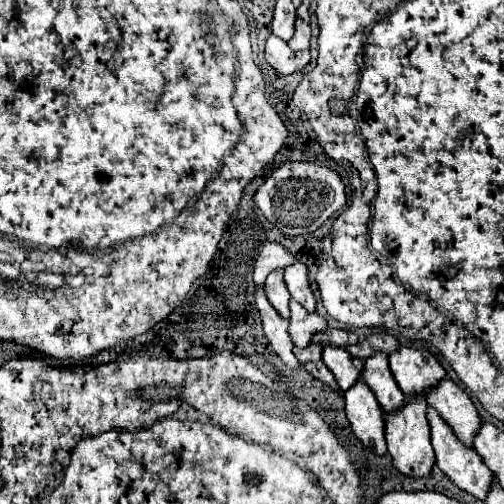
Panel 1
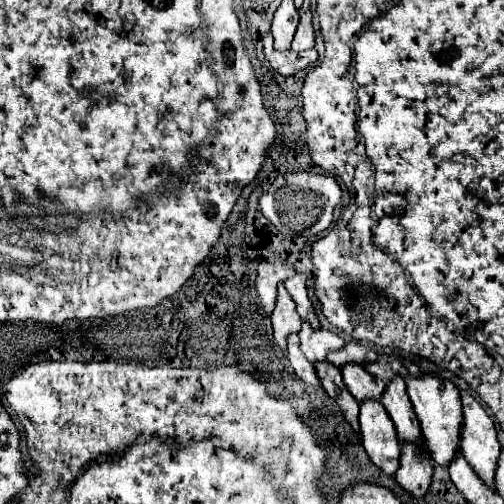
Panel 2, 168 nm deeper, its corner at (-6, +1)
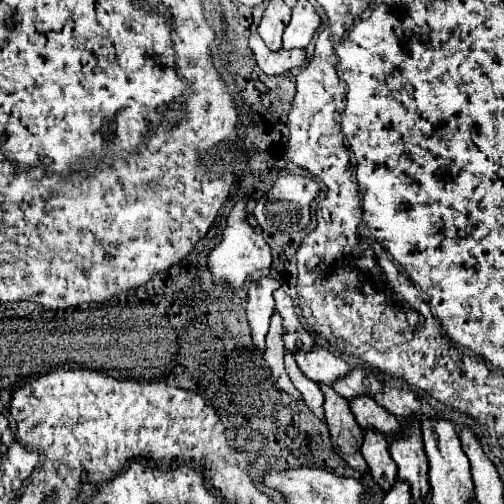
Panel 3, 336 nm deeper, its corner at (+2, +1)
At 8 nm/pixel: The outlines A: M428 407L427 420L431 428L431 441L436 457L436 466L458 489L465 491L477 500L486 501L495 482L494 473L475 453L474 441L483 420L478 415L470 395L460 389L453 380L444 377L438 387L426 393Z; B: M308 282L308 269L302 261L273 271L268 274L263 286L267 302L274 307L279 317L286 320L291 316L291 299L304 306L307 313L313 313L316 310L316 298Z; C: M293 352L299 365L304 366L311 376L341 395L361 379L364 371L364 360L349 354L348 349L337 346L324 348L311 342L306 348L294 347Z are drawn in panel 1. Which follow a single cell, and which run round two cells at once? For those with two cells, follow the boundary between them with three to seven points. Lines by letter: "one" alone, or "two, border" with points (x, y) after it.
A: two, border (429, 407), (437, 413), (465, 445), (472, 449)
B: two, border (283, 270), (283, 281), (291, 298)
C: two, border (324, 348), (322, 350), (322, 361), (343, 392)

